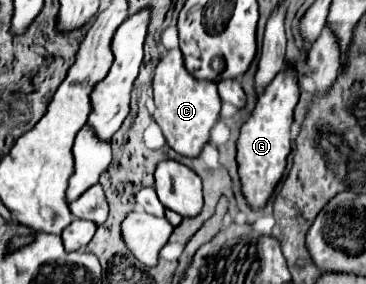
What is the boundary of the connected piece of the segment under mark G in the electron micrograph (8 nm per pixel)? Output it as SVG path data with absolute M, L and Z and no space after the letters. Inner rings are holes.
M284 68L274 82L264 90L264 94L258 98L258 104L252 112L252 116L244 122L238 138L238 176L240 176L240 192L246 198L248 206L252 210L258 210L266 206L270 200L276 184L284 176L286 170L286 158L292 150L292 138L290 138L290 126L292 126L292 110L300 98L298 90L298 78L296 72L290 68Z

